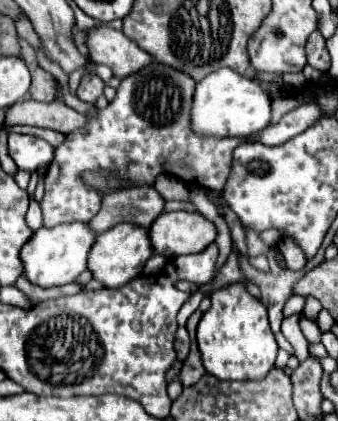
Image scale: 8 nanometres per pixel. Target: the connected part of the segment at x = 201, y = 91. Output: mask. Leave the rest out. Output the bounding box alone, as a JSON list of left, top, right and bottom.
[190,69,270,137]

